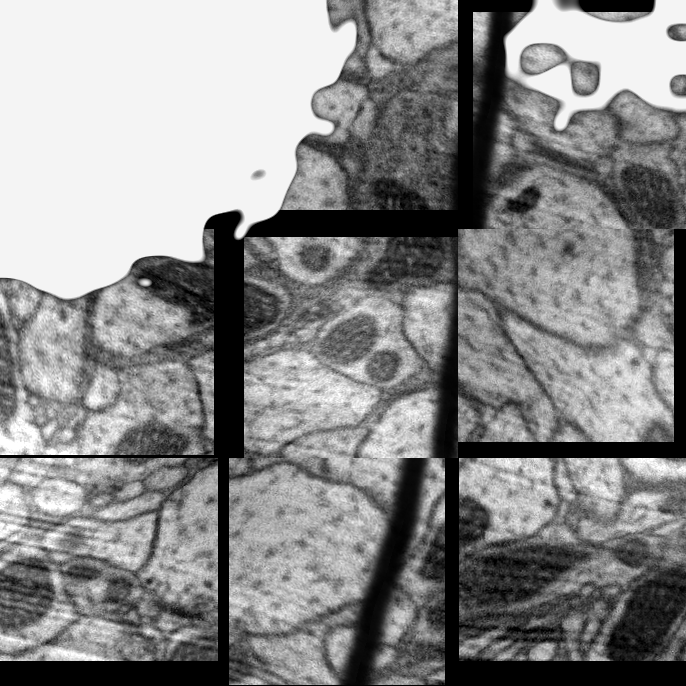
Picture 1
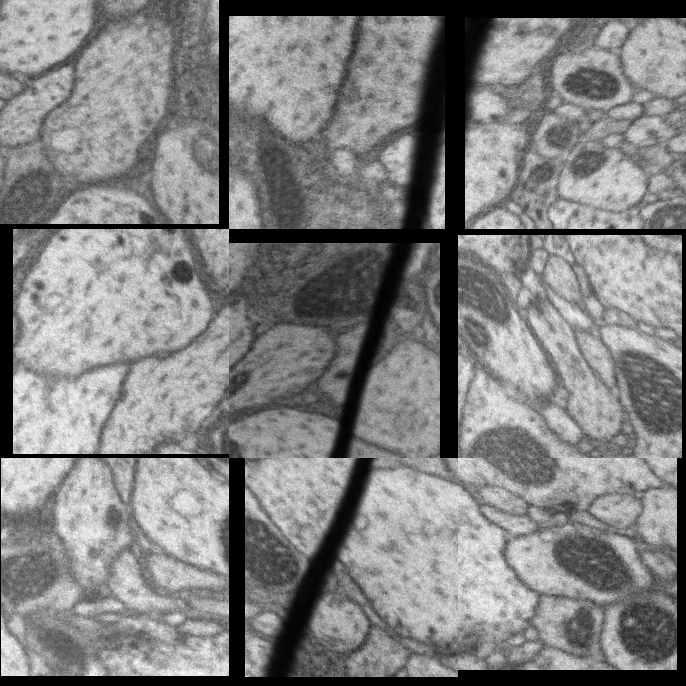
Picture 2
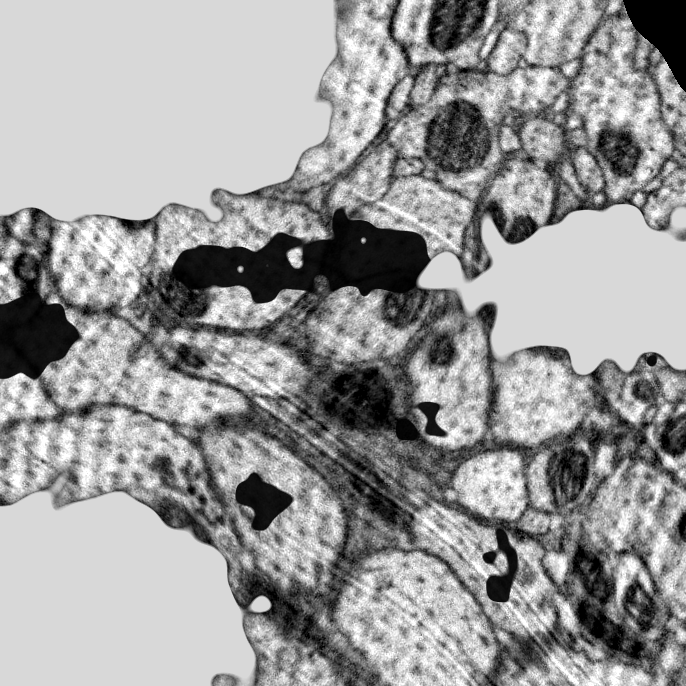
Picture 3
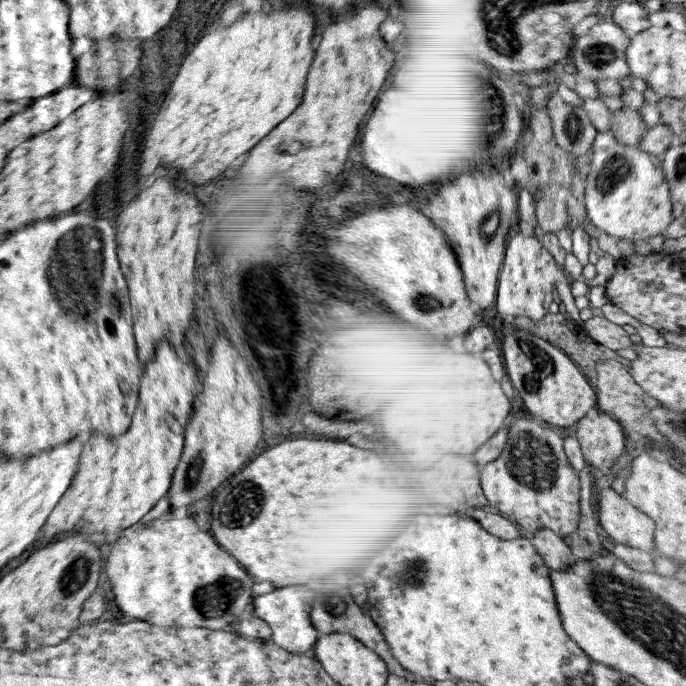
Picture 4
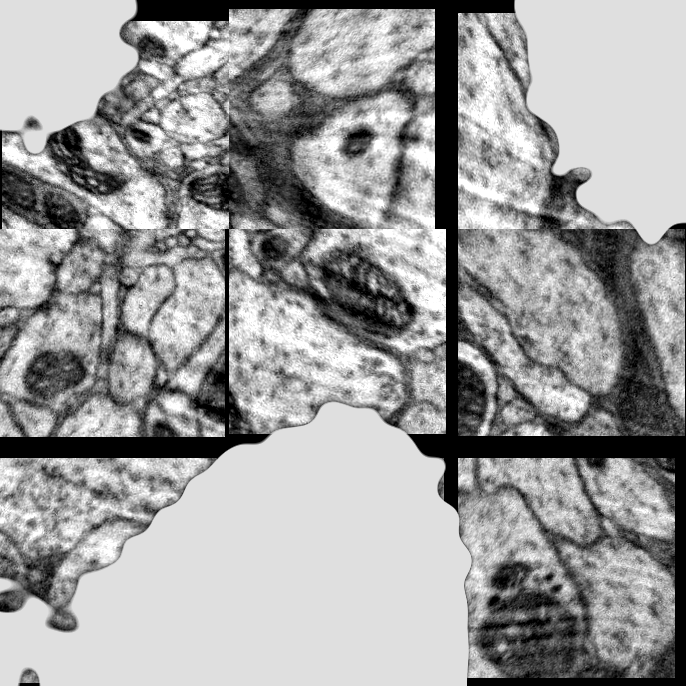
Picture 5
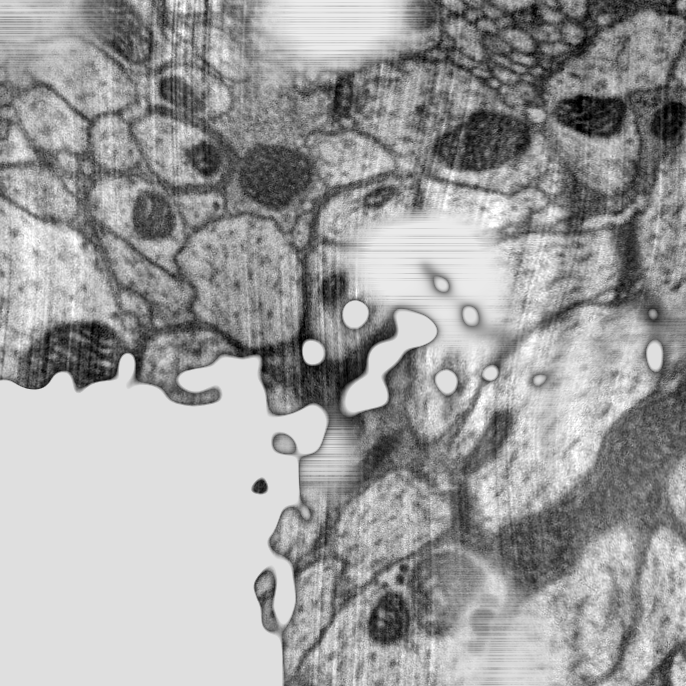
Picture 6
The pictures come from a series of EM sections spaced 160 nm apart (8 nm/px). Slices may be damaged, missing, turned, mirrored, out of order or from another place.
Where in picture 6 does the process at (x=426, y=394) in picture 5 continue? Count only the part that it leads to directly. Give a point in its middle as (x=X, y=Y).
(x=171, y=300)

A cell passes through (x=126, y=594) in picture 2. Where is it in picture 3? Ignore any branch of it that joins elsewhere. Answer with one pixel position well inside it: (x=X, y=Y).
(x=20, y=218)

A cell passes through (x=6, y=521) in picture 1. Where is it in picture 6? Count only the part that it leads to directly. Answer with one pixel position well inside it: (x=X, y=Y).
(x=93, y=86)

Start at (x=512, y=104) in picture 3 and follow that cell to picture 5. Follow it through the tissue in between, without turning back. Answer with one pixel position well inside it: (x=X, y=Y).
(x=57, y=353)

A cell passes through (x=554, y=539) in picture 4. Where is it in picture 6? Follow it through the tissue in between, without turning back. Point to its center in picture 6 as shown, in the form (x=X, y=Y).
(x=40, y=191)

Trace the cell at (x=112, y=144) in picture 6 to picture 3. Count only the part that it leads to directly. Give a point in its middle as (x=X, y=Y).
(x=540, y=139)

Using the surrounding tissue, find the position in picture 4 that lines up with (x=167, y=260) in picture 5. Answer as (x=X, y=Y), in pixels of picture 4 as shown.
(x=664, y=558)

